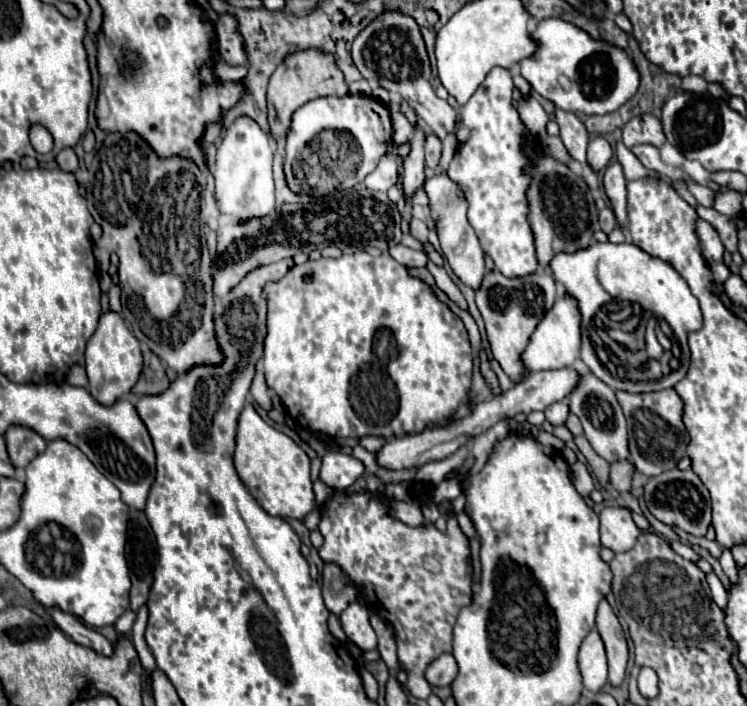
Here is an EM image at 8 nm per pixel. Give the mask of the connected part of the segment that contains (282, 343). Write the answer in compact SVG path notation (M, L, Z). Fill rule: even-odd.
M365 251L341 255L339 259L317 259L307 261L303 265L295 265L289 269L285 279L277 283L269 283L265 287L265 299L269 299L269 331L265 339L265 353L263 353L263 365L265 365L265 379L267 385L281 397L285 409L289 415L305 429L311 429L313 433L323 433L331 439L347 439L347 437L401 437L401 435L415 435L423 433L429 427L445 427L451 423L451 415L455 415L459 403L467 397L471 379L473 379L473 351L469 343L467 329L445 303L437 299L433 289L423 283L421 279L413 277L405 265L397 263L391 255L379 255L371 257ZM311 271L313 281L305 283L303 275Z

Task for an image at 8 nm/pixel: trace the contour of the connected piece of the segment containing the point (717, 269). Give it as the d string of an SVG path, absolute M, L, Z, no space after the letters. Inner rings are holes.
M718 262L713 263L710 265L710 269L715 277L716 284L723 284L728 279L727 277L731 275L731 271L724 263L720 263L719 265Z

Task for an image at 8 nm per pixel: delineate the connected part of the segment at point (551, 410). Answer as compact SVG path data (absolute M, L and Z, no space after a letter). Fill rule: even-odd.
M553 403L545 409L545 417L553 425L563 425L567 421L567 415L569 415L569 409L565 403Z

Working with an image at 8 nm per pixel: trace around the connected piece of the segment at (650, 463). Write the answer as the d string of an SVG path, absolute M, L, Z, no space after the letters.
M661 389L653 393L627 393L617 391L619 405L623 407L629 431L629 451L637 471L647 477L669 471L677 465L681 457L685 457L685 447L689 443L689 433L681 423L683 403L675 389Z

